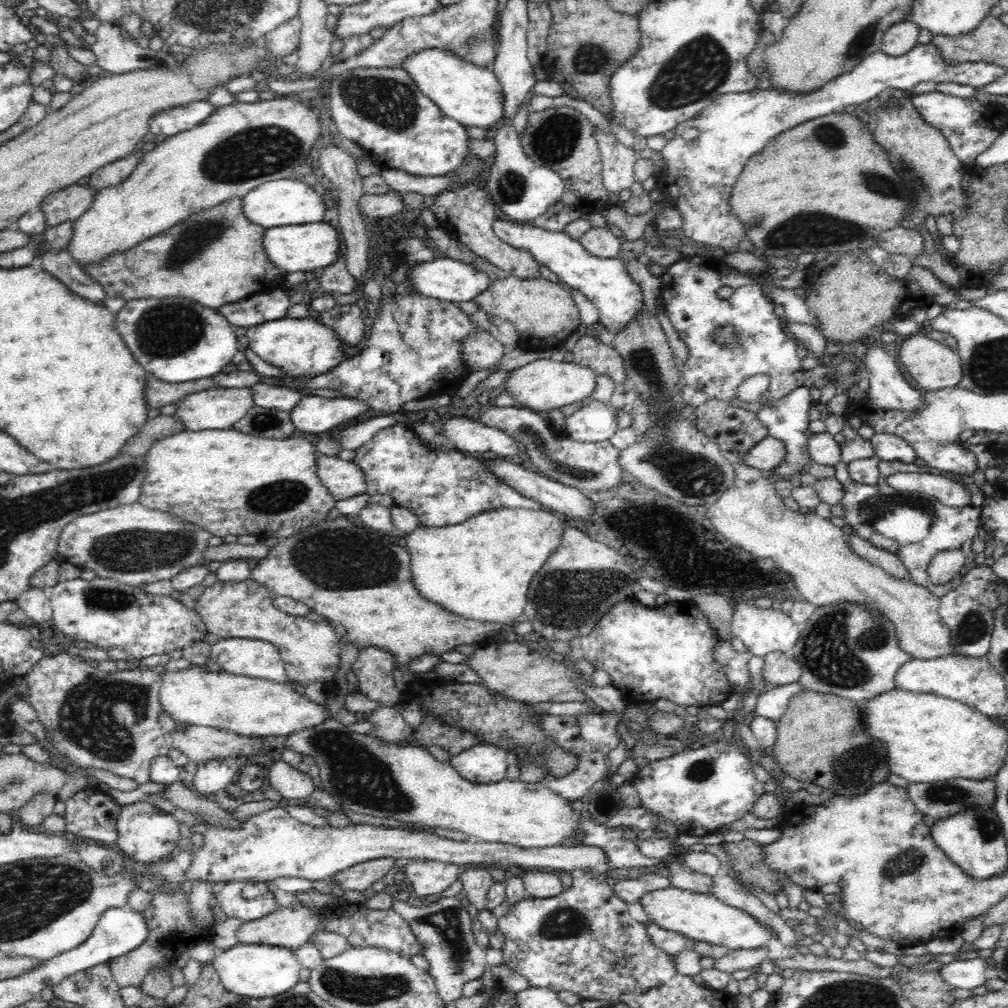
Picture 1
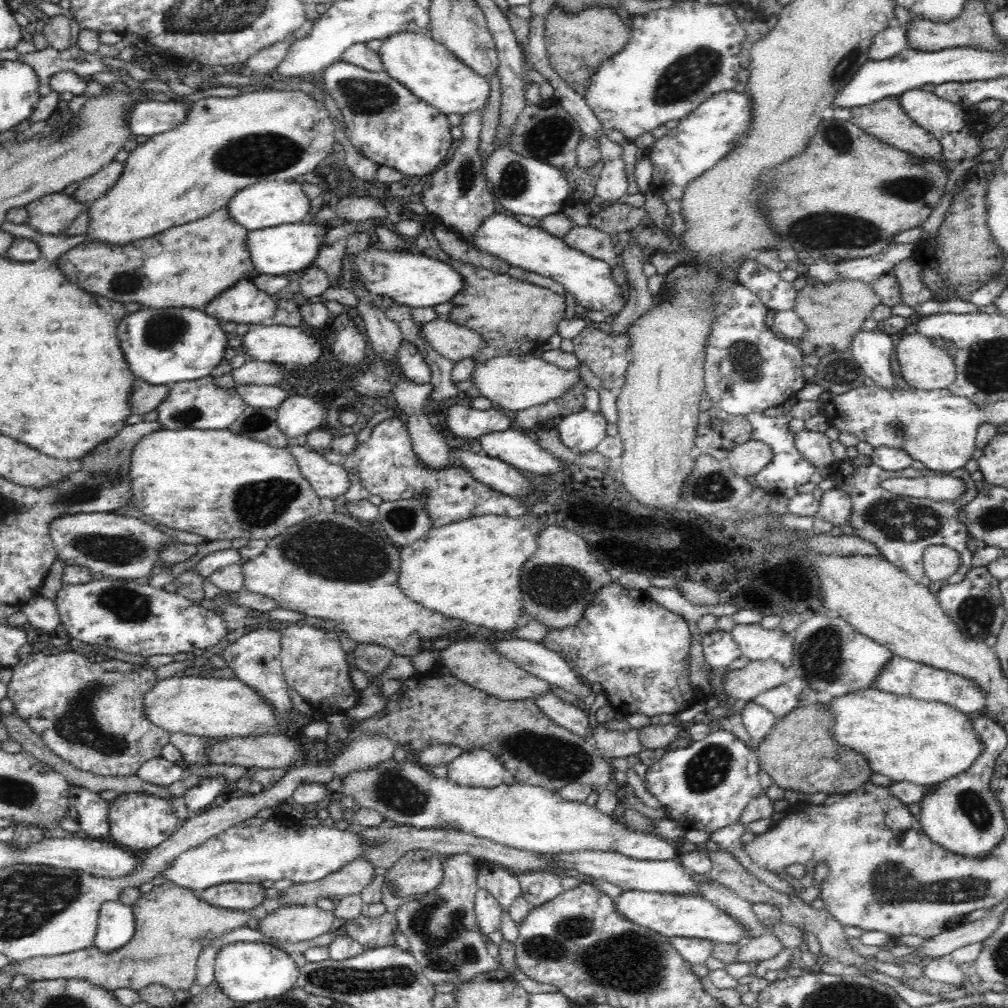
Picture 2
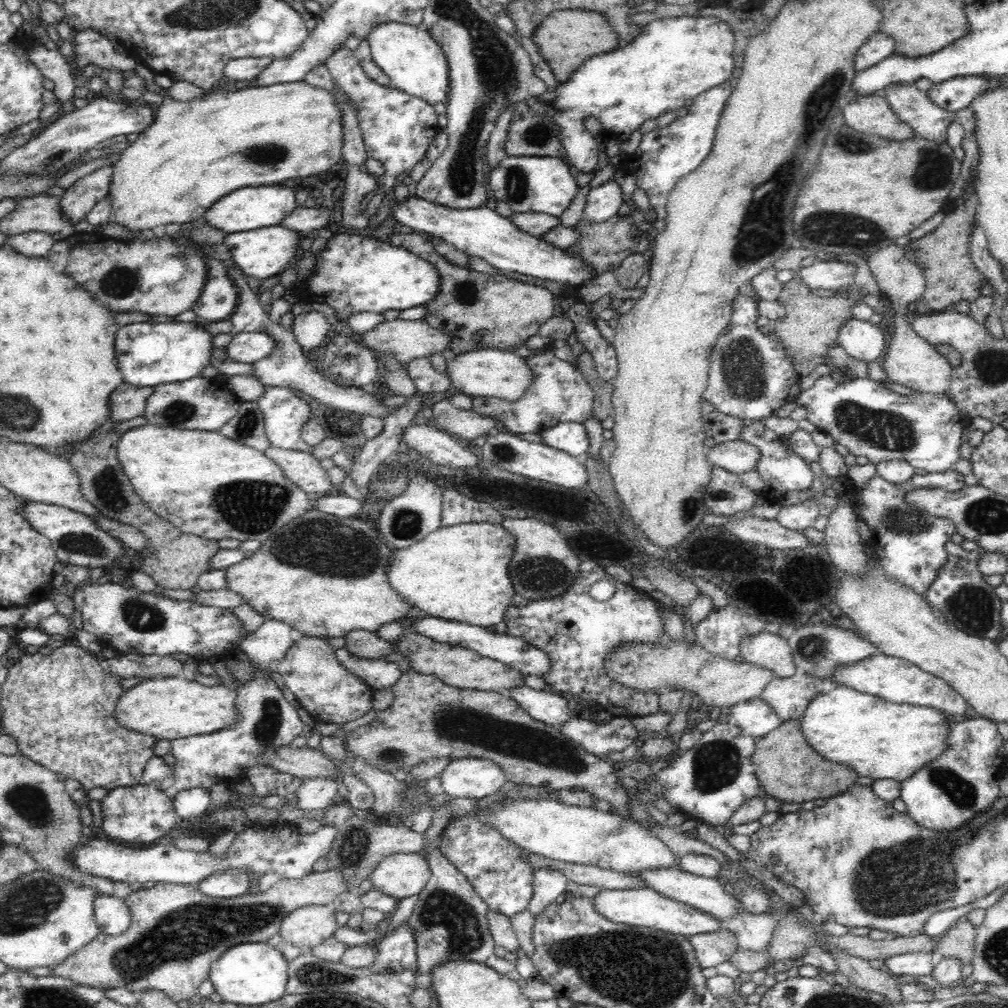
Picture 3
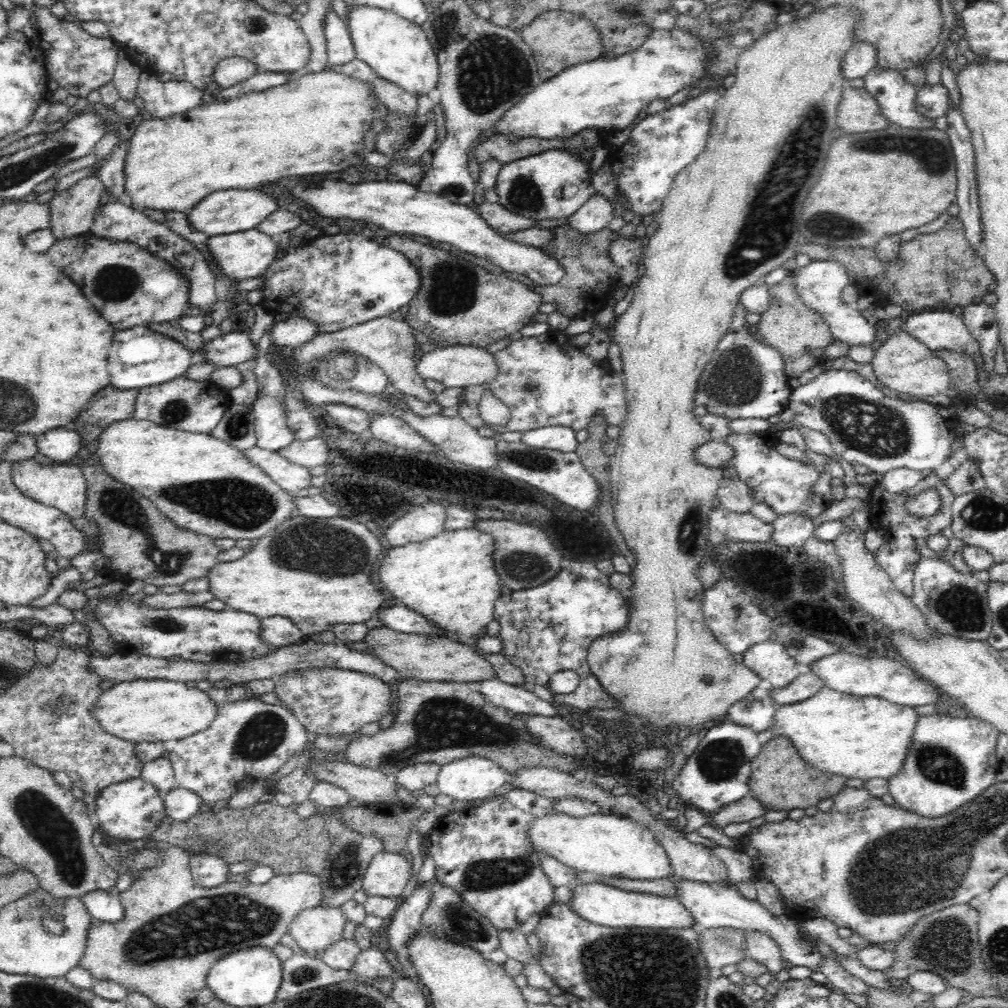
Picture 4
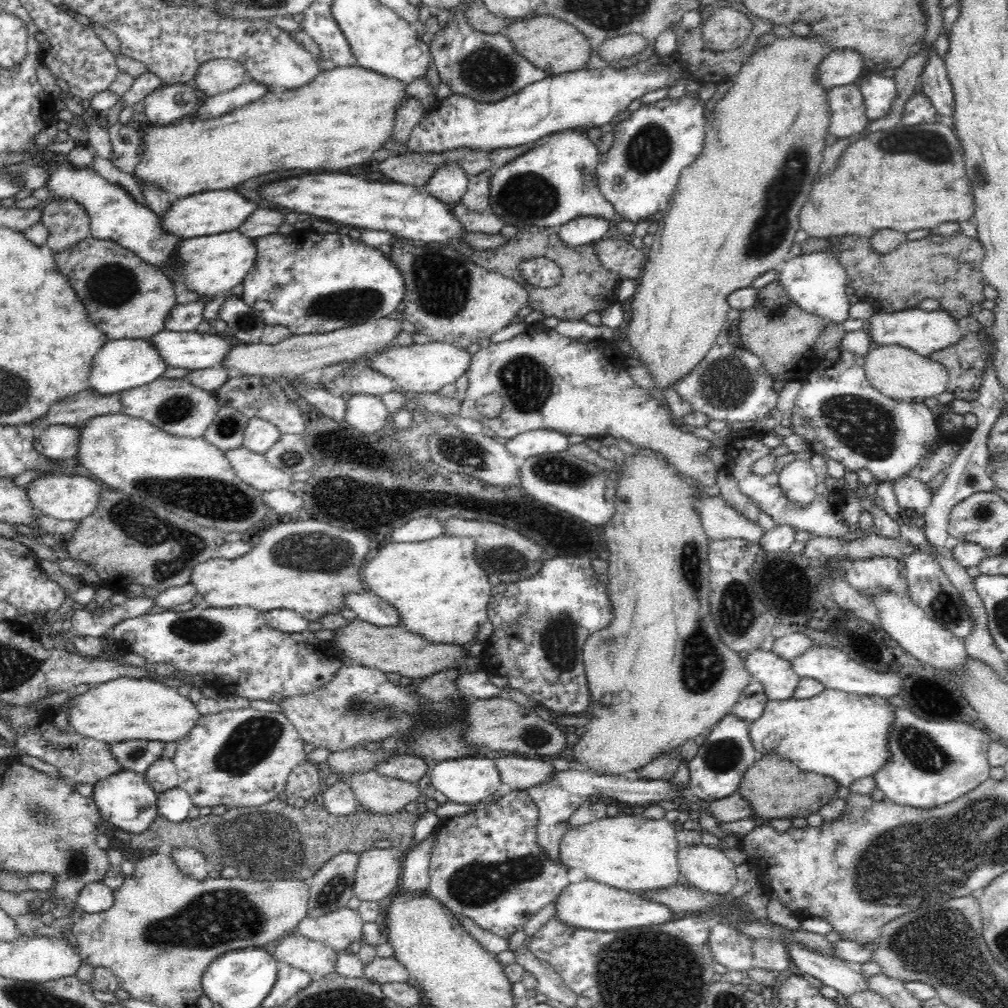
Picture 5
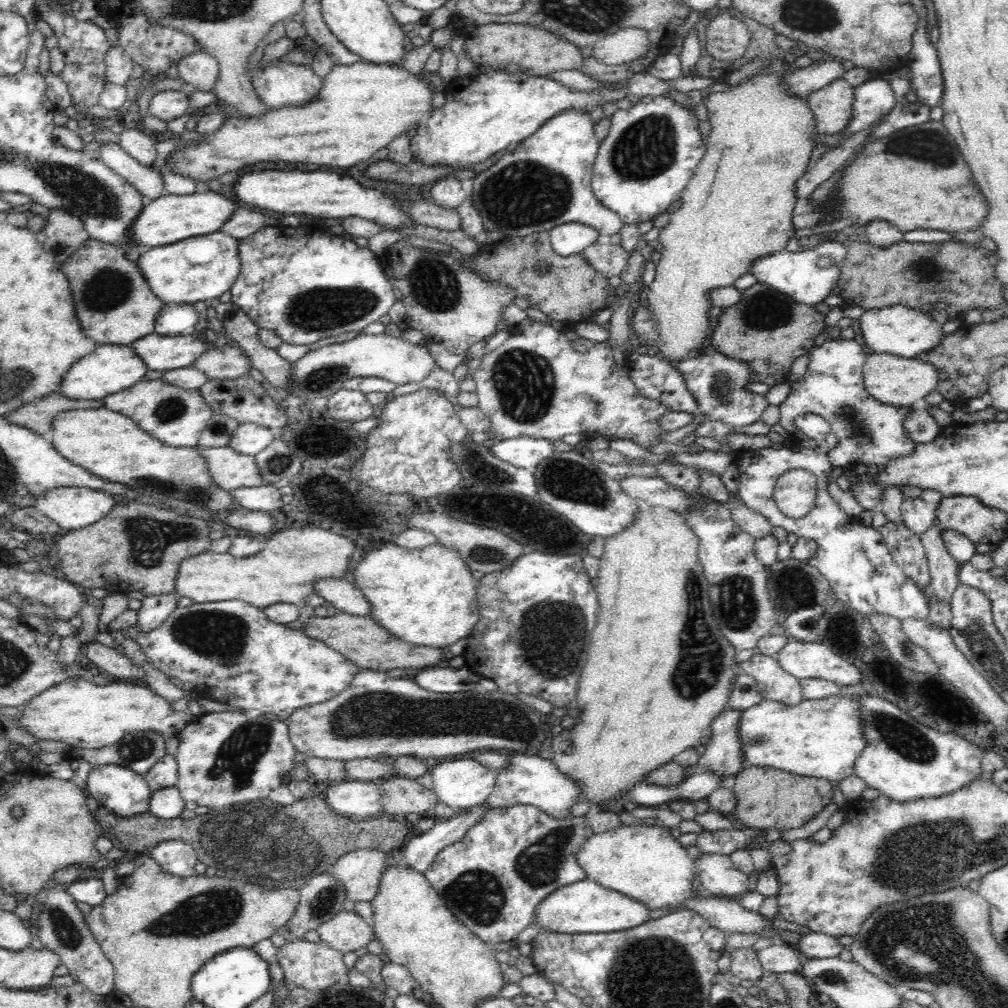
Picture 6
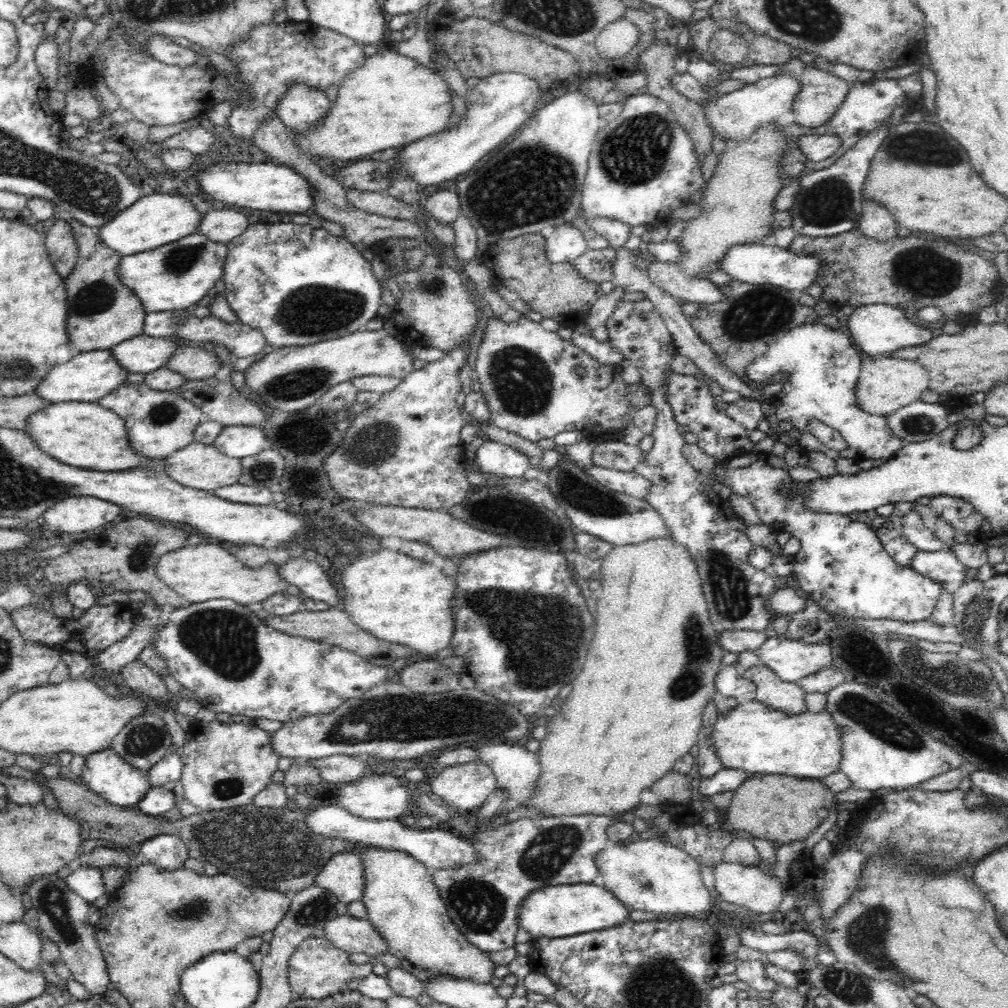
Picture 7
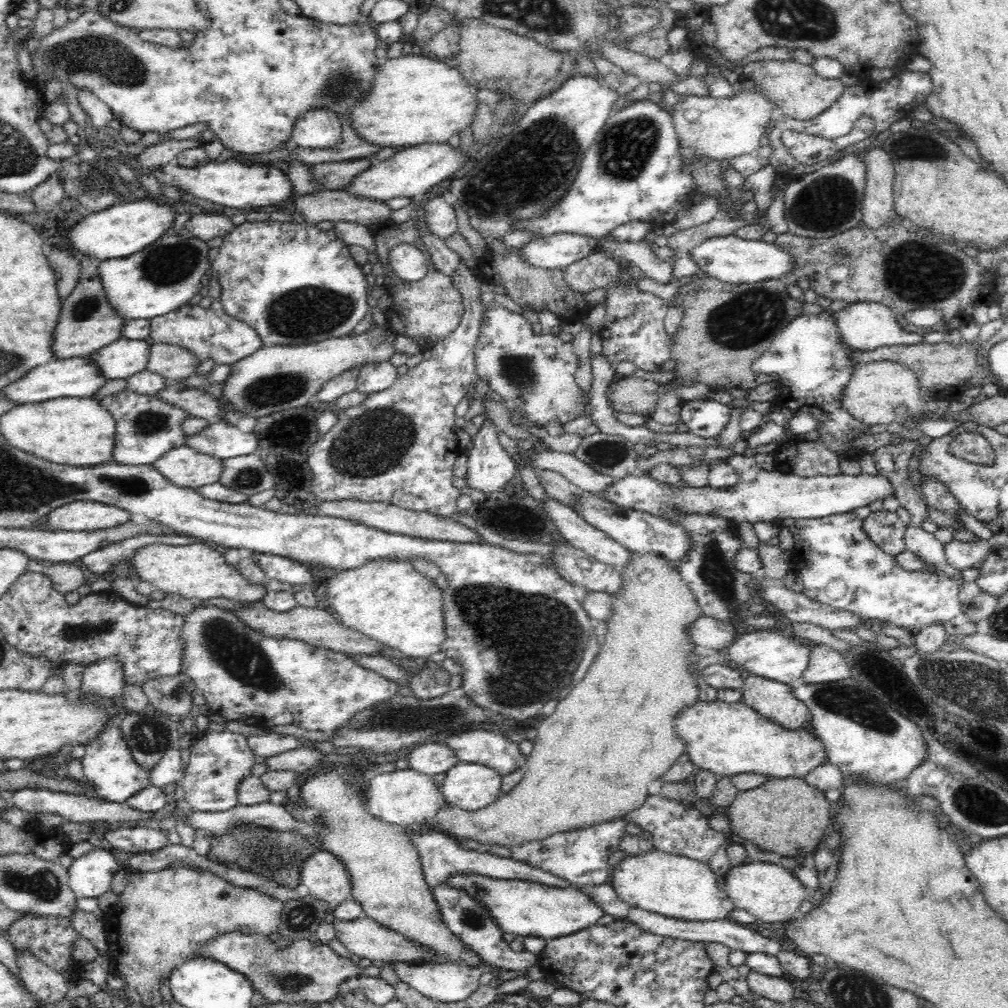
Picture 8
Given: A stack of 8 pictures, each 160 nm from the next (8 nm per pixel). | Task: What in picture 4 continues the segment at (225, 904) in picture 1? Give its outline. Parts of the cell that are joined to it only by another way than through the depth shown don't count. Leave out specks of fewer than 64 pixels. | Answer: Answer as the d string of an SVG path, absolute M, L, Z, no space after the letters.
M193 853L189 860L194 882L204 888L212 888L228 880L229 864L210 853Z

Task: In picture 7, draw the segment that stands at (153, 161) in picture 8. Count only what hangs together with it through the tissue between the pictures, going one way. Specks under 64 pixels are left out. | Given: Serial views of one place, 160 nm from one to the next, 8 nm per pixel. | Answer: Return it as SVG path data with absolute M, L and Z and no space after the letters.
M200 125L193 129L181 131L161 143L155 145L159 152L162 150L172 150L172 148L184 148L194 154L208 154L214 144L214 133L204 129Z

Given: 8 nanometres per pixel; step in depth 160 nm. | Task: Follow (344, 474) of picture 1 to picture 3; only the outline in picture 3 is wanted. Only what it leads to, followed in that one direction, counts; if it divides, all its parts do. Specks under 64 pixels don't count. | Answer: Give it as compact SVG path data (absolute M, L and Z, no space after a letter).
M267 449L268 459L283 468L284 475L304 492L316 492L320 496L337 492L339 488L331 484L327 470L321 467L320 460L306 451Z

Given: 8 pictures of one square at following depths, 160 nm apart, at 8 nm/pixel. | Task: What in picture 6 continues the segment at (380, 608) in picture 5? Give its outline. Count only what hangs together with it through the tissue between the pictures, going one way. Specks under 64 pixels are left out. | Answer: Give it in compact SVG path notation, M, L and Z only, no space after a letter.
M322 578L314 582L314 593L330 602L342 613L358 616L370 616L371 606L366 596L360 591L351 579Z

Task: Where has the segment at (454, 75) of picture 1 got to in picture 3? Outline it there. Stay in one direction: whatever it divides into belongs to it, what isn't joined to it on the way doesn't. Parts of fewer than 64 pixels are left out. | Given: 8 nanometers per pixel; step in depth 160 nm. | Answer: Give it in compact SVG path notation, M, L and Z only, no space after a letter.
M384 22L372 28L365 38L372 60L388 75L392 86L405 94L434 105L451 96L450 67L440 44L422 27L400 22Z

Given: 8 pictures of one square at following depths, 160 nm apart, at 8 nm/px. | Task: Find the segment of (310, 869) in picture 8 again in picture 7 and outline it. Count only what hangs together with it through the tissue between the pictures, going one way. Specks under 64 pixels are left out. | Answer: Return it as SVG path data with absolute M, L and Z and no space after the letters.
M341 852L332 856L315 876L314 884L346 905L361 900L365 884L359 853Z

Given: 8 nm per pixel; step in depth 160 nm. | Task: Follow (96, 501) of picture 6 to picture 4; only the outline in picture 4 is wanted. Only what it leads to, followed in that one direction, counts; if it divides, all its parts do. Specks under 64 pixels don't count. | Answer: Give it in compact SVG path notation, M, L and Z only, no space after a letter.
M34 458L12 462L10 479L25 497L45 506L55 507L58 511L72 516L72 520L81 518L85 514L88 484L84 472L76 462L56 463L50 466L40 465Z

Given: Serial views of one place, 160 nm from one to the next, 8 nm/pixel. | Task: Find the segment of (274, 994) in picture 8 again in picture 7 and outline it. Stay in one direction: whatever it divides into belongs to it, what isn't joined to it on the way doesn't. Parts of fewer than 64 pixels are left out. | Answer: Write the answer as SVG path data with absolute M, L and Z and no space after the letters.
M311 937L302 942L296 952L288 961L288 983L292 988L293 999L312 998L323 1000L330 994L345 990L345 986L353 981L372 973L373 966L370 962L366 964L353 964L349 958L350 954L339 950L332 945L332 941L326 937Z

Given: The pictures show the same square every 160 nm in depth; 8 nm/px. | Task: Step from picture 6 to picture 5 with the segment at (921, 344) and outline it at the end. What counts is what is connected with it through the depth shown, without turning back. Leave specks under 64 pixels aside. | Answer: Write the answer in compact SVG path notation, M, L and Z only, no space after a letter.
M909 308L891 313L875 312L869 318L869 330L871 339L878 345L901 343L922 355L929 355L955 345L964 336L957 319L941 308L934 311Z

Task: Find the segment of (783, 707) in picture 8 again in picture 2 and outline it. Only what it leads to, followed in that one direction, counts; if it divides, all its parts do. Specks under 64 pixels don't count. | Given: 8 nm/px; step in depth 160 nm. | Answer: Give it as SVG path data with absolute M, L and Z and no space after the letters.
M736 624L731 635L741 649L741 656L748 660L775 659L783 666L791 666L795 631L786 633L776 627L765 629L759 624Z

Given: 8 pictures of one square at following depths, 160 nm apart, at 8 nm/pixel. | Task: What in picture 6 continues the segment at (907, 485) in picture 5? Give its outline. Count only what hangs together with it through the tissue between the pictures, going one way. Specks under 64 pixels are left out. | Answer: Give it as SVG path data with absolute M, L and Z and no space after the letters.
M907 494L901 505L902 523L910 532L924 534L924 530L935 522L935 508L926 504L918 494Z

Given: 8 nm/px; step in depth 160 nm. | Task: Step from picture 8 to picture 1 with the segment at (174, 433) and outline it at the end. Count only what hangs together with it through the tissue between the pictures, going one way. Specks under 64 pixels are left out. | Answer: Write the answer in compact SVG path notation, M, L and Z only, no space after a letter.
M213 386L208 390L190 393L177 402L174 415L183 422L189 431L198 430L226 430L246 416L246 413L255 405L252 387L224 388Z

